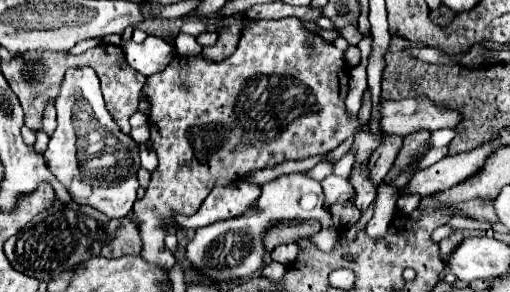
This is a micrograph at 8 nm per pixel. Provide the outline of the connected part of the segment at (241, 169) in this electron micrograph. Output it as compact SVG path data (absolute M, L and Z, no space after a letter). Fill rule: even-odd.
M297 18L249 22L241 34L237 50L221 62L205 60L201 54L175 54L163 72L147 78L145 90L151 102L149 126L151 142L159 156L159 168L151 176L145 196L135 202L133 214L141 222L141 258L163 266L165 272L175 264L173 252L163 244L167 218L173 218L175 212L193 216L215 184L241 180L249 172L273 168L285 160L327 154L347 140L359 126L359 120L351 120L345 108L349 68L343 60L343 52L333 44L317 40ZM307 42L313 42L313 48L309 48Z

